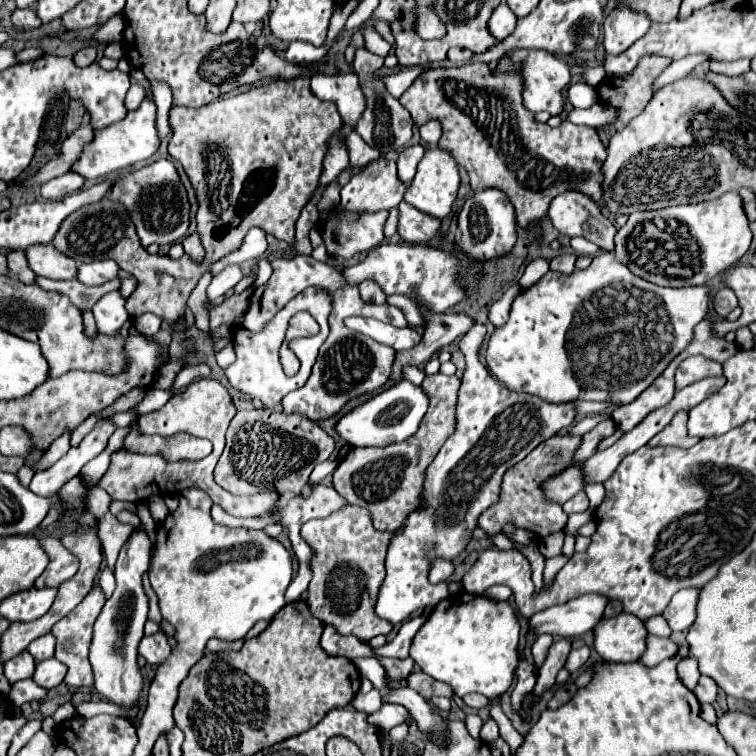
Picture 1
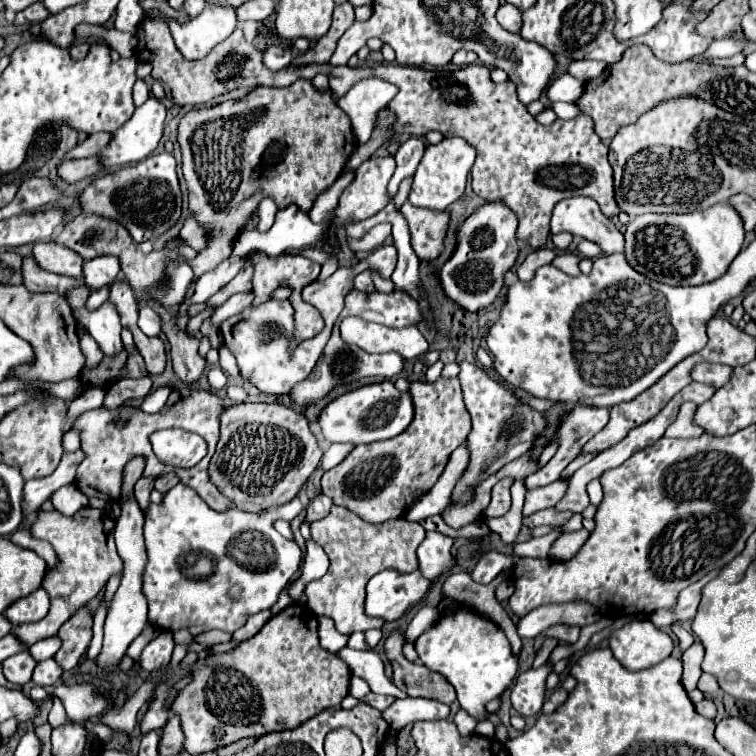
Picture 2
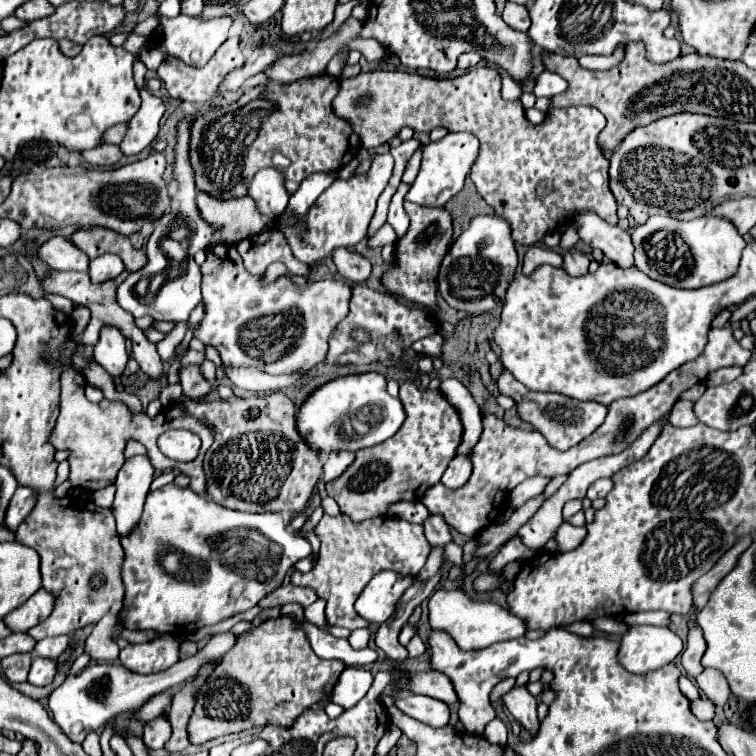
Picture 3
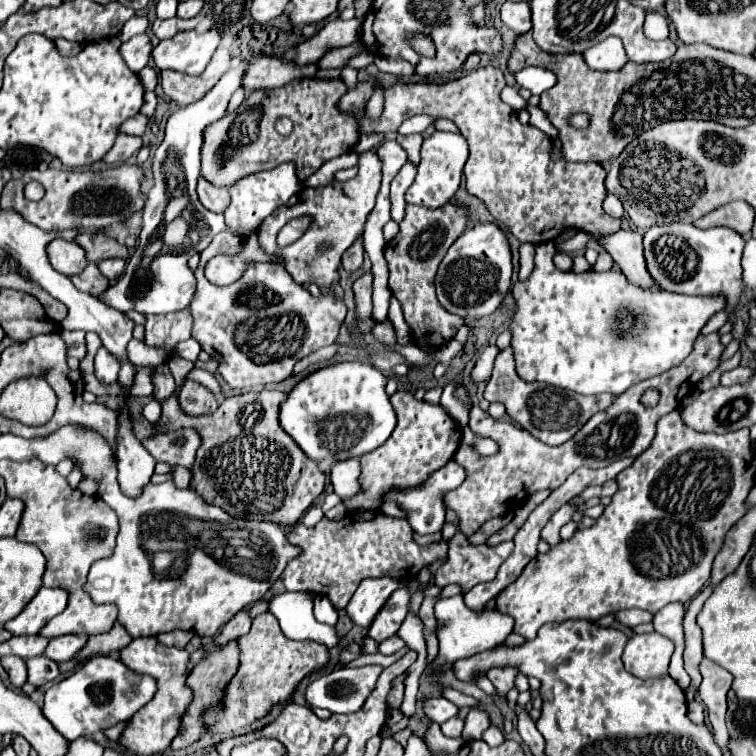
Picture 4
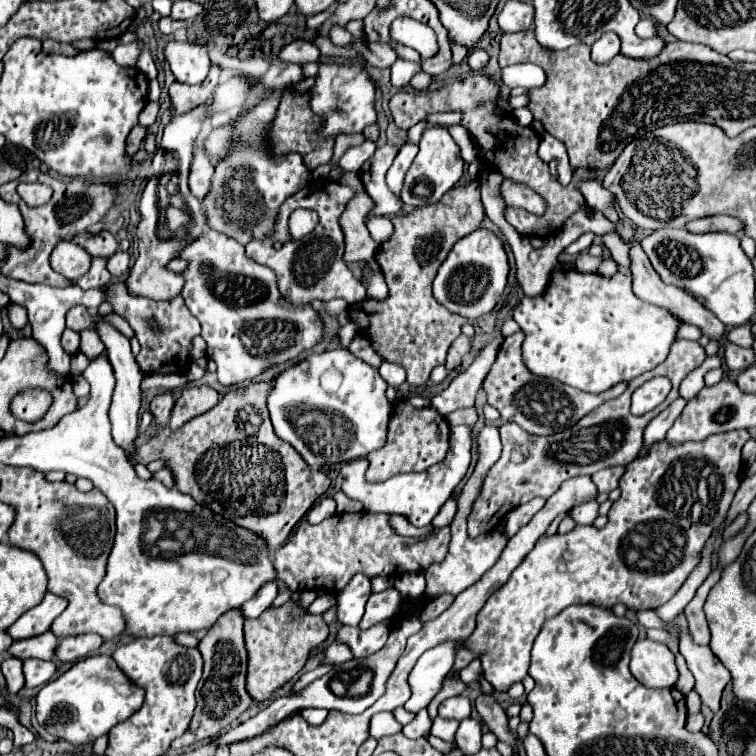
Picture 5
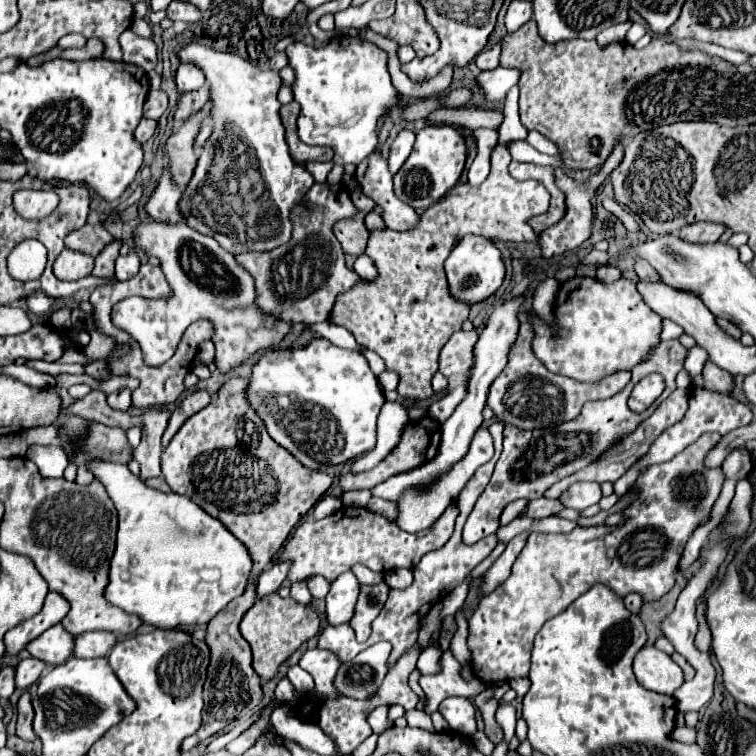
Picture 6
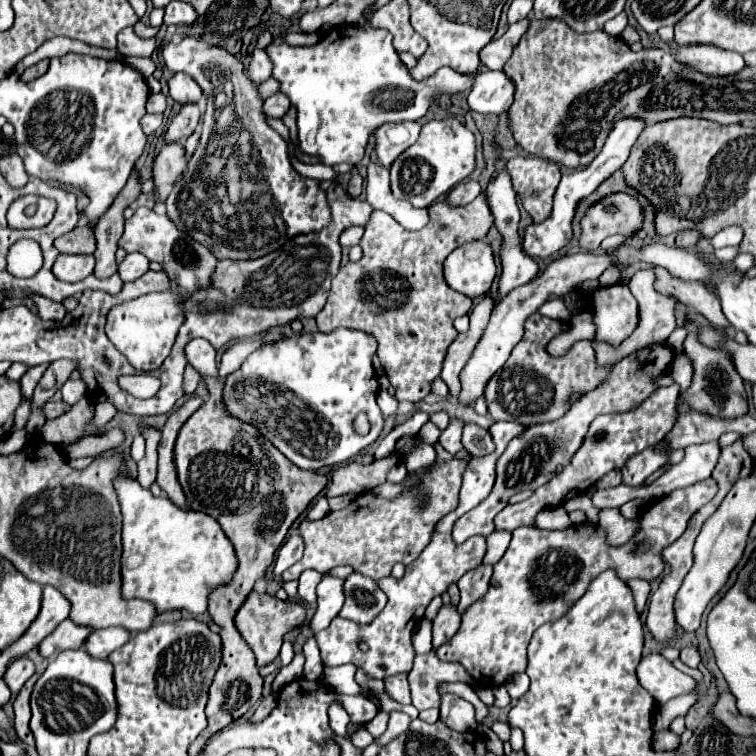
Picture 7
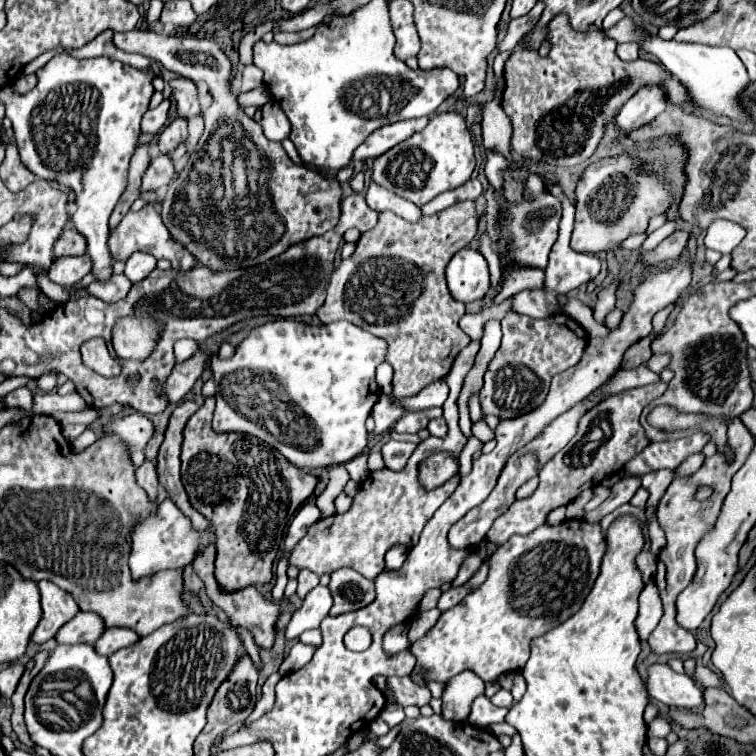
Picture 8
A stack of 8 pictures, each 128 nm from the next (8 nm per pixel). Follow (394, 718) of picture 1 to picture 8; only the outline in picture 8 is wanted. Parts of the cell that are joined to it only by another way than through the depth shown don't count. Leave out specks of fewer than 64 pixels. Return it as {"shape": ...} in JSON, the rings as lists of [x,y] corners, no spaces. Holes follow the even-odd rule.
{"shape":[[[460,672],[450,678],[442,694],[442,718],[462,722],[470,714],[470,704],[484,692],[484,682],[474,672]]]}

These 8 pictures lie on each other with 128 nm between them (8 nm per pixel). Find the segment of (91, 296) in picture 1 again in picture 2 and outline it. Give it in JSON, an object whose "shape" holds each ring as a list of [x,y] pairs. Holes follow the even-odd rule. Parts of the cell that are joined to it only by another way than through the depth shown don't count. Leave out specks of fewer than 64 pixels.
{"shape":[[[78,286],[78,288],[72,288],[70,292],[68,292],[68,296],[66,296],[66,300],[68,300],[68,304],[70,304],[70,308],[72,310],[78,310],[78,308],[84,308],[86,306],[86,300],[88,300],[88,296],[90,296],[90,288],[88,286]]]}

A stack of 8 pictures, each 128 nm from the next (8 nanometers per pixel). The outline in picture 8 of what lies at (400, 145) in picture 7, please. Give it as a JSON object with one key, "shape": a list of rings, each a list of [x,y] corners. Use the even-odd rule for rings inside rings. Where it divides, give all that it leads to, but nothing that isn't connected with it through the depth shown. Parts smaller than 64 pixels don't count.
{"shape":[[[414,118],[414,120],[402,120],[394,124],[386,124],[378,130],[374,130],[354,152],[354,160],[366,160],[376,158],[394,148],[396,144],[408,140],[412,134],[420,132],[428,124],[428,118]]]}

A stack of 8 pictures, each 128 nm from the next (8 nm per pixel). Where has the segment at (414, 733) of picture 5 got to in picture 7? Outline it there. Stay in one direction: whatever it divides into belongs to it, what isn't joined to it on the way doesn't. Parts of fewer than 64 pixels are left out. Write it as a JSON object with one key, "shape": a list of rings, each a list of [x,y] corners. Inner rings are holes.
{"shape":[[[482,564],[480,568],[474,568],[470,572],[466,572],[460,580],[458,580],[458,588],[460,588],[460,604],[458,604],[458,612],[464,614],[464,610],[480,600],[486,592],[488,592],[488,580],[492,576],[492,566]]]}

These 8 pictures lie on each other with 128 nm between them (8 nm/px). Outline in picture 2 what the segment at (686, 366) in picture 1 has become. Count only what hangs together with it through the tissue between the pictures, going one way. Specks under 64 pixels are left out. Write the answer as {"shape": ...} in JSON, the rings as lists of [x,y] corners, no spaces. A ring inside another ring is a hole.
{"shape":[[[712,362],[696,364],[696,368],[692,368],[692,380],[694,382],[712,384],[716,388],[720,388],[722,384],[726,384],[730,380],[730,374],[732,374],[732,368],[730,366],[712,364]]]}

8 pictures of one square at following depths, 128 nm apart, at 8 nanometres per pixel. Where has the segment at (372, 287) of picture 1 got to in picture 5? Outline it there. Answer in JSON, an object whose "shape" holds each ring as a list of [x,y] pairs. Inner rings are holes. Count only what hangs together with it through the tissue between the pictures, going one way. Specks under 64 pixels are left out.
{"shape":[[[356,172],[344,174],[340,180],[346,186],[352,186],[356,190],[356,196],[350,200],[348,208],[344,210],[340,224],[346,236],[346,252],[344,252],[344,262],[368,262],[376,256],[378,244],[372,240],[368,228],[366,228],[366,216],[374,208],[374,202],[362,188],[362,182]]]}

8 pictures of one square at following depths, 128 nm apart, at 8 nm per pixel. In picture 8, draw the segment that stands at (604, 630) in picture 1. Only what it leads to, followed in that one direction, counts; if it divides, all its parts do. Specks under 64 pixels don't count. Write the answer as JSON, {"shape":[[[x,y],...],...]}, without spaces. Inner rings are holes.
{"shape":[[[652,664],[648,668],[648,692],[654,700],[694,710],[702,704],[702,690],[694,684],[694,680],[686,674],[674,672],[668,664]]]}

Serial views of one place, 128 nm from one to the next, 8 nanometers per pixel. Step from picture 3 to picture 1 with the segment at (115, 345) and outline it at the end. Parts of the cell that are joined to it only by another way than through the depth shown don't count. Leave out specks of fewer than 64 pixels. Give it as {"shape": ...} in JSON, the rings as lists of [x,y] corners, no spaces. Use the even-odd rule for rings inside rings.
{"shape":[[[120,290],[104,294],[94,306],[94,316],[96,316],[96,328],[102,334],[114,336],[122,324],[130,318],[126,310],[126,298],[120,294]]]}

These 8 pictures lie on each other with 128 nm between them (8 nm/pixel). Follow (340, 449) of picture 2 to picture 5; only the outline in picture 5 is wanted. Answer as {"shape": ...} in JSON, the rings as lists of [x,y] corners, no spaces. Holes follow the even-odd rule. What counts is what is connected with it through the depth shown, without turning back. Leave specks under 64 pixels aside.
{"shape":[[[456,426],[456,428],[452,428],[448,456],[440,464],[436,464],[424,472],[418,472],[418,474],[400,474],[386,482],[370,484],[370,482],[366,482],[365,478],[369,465],[368,460],[352,460],[352,462],[342,464],[340,474],[344,480],[342,480],[340,490],[352,500],[360,500],[364,504],[366,512],[400,514],[406,520],[410,520],[410,524],[414,524],[414,526],[428,526],[434,520],[436,512],[440,512],[444,502],[452,496],[456,486],[466,476],[468,466],[470,466],[470,450],[472,450],[472,430],[468,426]]]}

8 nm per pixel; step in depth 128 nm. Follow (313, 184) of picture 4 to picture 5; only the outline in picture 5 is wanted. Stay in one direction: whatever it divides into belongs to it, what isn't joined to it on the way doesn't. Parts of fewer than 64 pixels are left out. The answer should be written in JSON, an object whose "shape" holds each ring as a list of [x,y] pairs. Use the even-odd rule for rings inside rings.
{"shape":[[[366,140],[364,144],[350,148],[350,150],[338,160],[338,166],[344,168],[346,172],[358,172],[358,170],[362,168],[362,164],[374,154],[374,150],[376,150],[376,144],[370,142],[370,140]]]}

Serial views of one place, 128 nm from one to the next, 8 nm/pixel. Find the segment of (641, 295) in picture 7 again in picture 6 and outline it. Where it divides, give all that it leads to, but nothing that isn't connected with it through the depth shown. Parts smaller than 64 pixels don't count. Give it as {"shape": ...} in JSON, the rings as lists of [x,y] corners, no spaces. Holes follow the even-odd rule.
{"shape":[[[664,320],[664,322],[662,322],[662,340],[680,338],[682,334],[684,334],[684,330],[682,330],[678,324],[674,324],[674,322],[670,322],[670,320]]]}

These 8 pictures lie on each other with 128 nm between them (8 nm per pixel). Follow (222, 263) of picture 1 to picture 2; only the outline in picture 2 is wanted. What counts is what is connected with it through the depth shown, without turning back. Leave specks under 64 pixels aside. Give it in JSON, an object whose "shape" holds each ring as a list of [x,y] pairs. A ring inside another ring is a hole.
{"shape":[[[264,198],[258,208],[258,230],[266,232],[274,224],[274,216],[276,216],[276,204],[270,198]]]}

